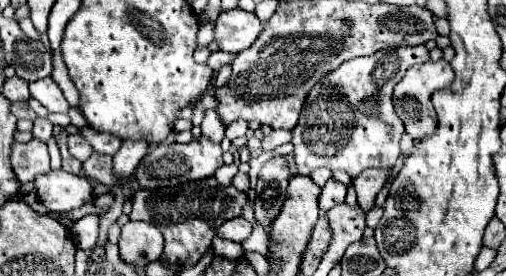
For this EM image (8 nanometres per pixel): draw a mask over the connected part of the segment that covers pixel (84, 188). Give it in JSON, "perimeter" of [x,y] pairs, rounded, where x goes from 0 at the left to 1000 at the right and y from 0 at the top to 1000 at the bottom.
{"perimeter":[[[126,612],[75,634],[67,670],[75,728],[95,764],[138,764],[186,721],[178,649],[130,627]]]}

